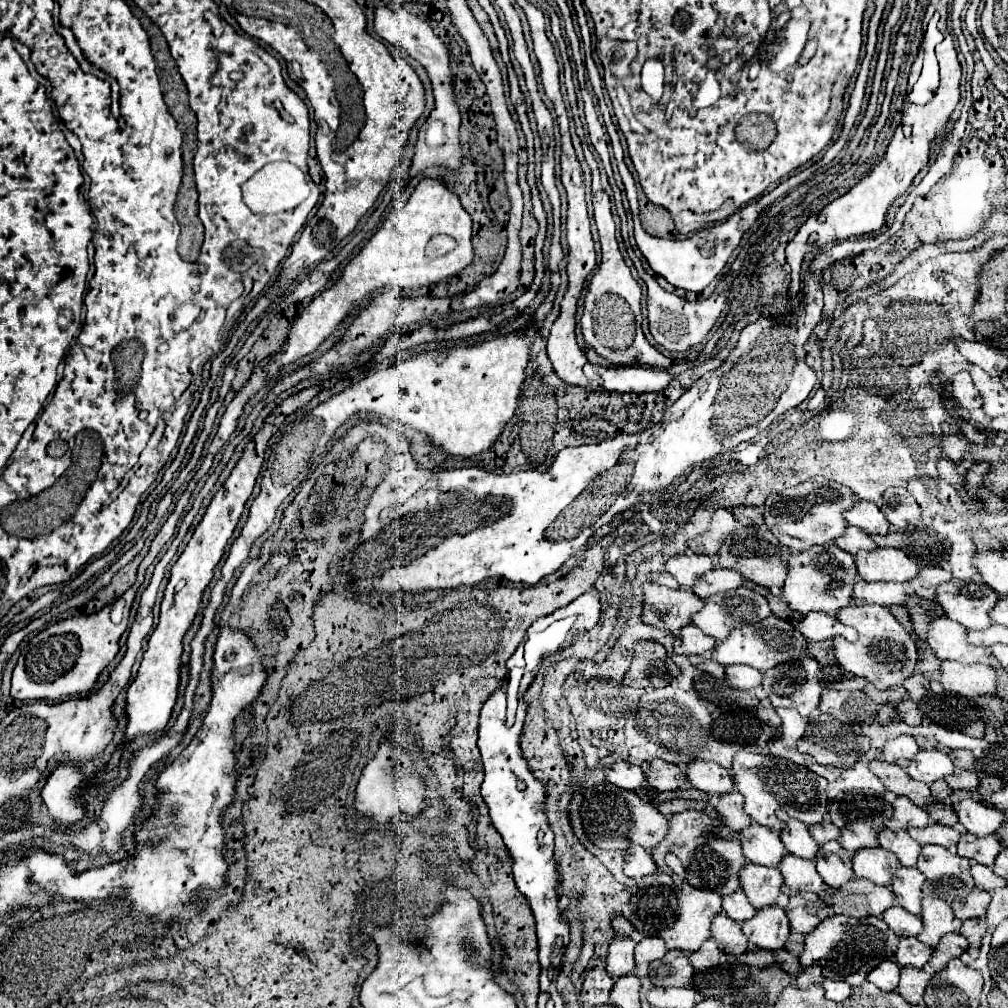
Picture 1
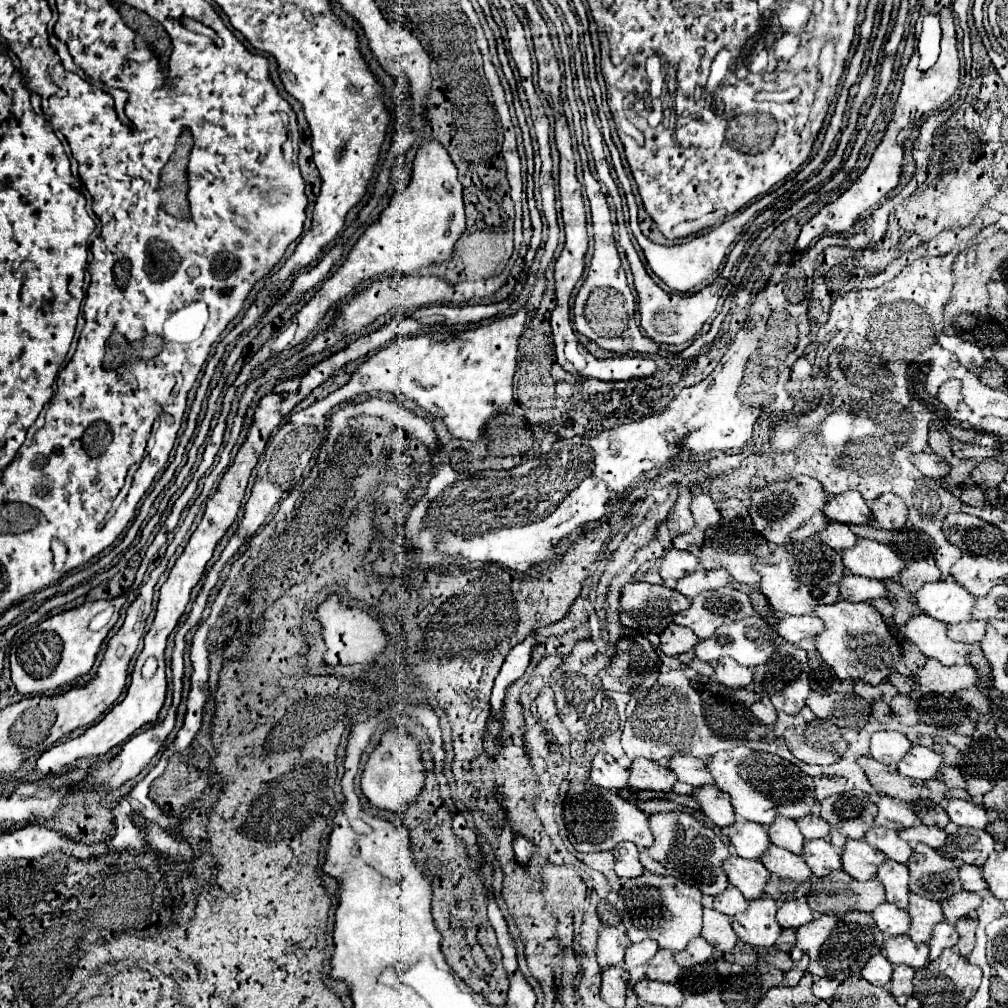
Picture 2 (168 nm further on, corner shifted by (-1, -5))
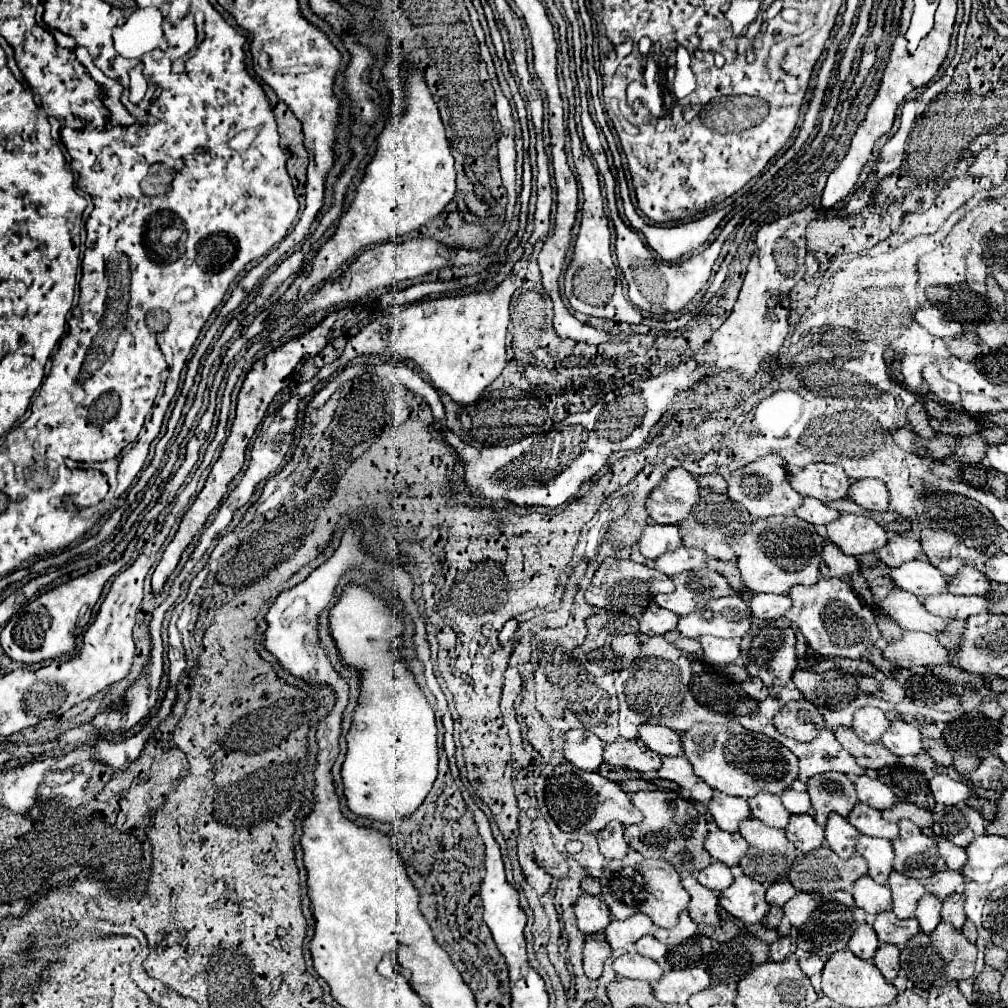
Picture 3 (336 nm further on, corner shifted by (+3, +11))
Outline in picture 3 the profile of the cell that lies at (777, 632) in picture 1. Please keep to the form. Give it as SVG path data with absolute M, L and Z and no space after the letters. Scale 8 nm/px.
M724 596L718 600L710 600L706 606L702 606L702 610L694 612L692 616L684 616L680 618L678 624L678 632L686 638L700 638L700 636L718 636L718 638L744 638L750 632L752 626L752 612L748 608L748 604L738 596Z

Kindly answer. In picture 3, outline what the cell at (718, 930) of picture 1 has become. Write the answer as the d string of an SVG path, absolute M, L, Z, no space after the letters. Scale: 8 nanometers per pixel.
M686 888L692 896L692 902L688 906L688 914L694 922L706 924L706 926L718 926L720 924L720 904L718 896L708 888Z

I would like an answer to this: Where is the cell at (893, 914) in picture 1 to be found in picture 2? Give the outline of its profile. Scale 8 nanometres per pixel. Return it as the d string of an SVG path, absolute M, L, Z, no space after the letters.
M890 902L876 906L876 910L872 912L872 918L886 936L900 936L900 934L906 934L910 928L908 912L902 908L896 908L896 904L890 904Z

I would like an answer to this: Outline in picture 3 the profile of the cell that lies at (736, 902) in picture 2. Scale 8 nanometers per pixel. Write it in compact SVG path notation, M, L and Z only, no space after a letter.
M714 860L708 868L704 868L704 872L700 872L698 882L714 892L722 892L734 882L734 876L726 864L720 864L718 860Z

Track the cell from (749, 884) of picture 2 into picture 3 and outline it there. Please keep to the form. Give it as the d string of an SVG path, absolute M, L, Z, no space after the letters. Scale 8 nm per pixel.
M716 826L710 828L710 834L708 834L708 840L704 846L712 854L712 858L724 862L730 868L740 866L740 858L746 856L746 852L748 852L748 842L738 832L730 834Z

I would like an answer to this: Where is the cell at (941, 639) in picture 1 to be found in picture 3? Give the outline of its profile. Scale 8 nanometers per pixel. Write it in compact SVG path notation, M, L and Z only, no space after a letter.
M904 590L892 592L888 598L878 602L878 606L904 630L920 630L936 636L946 628L946 620L932 616L918 600L918 596L912 596Z

